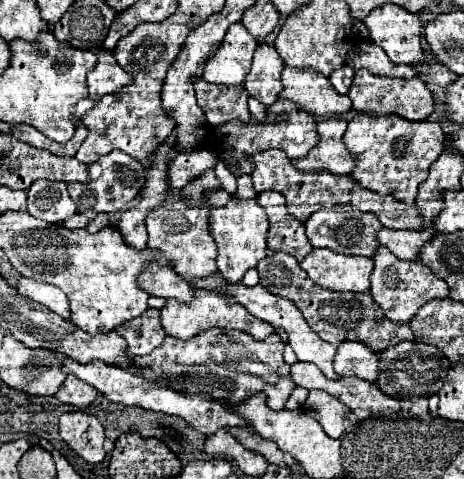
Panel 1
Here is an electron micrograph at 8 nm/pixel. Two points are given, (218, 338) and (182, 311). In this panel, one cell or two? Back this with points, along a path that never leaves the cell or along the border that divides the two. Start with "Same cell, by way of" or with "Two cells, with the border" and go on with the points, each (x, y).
Two cells, with the border (169, 336), (176, 340), (186, 341), (194, 338), (194, 336), (198, 336), (204, 330), (214, 328), (236, 329), (245, 332)

